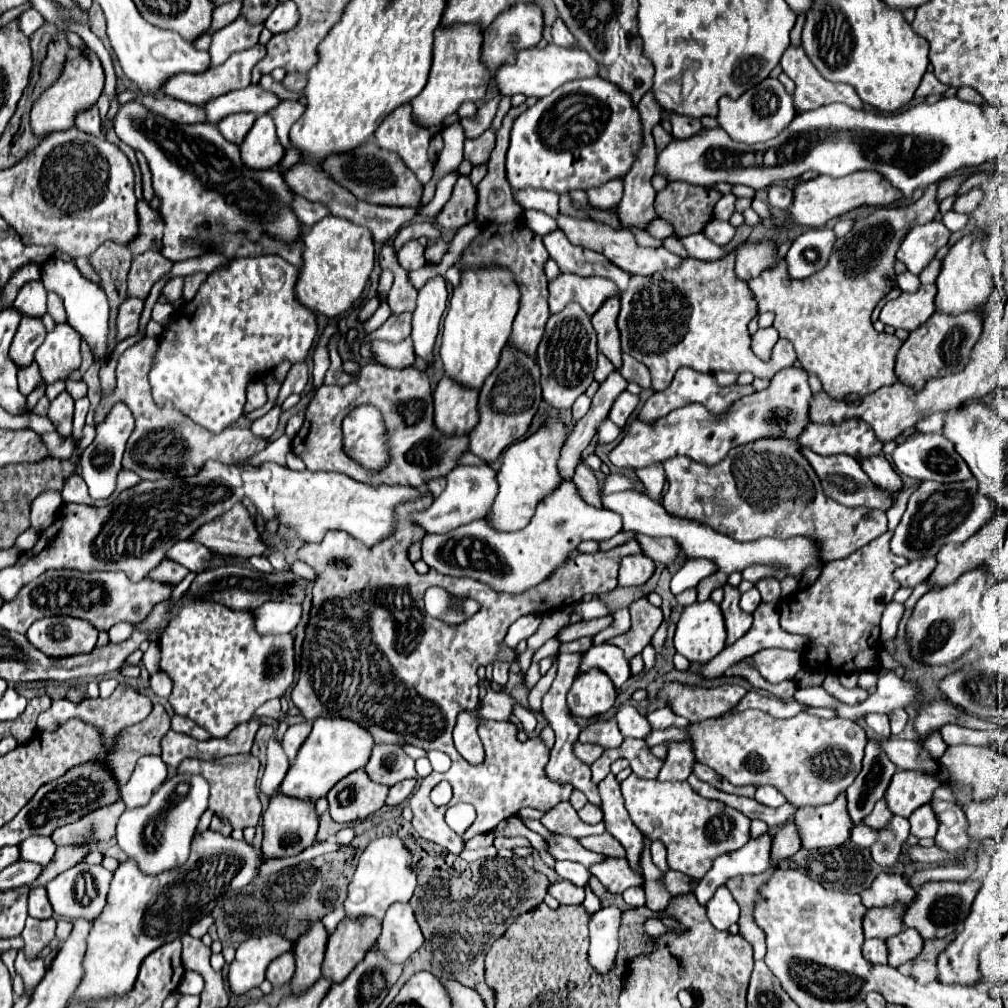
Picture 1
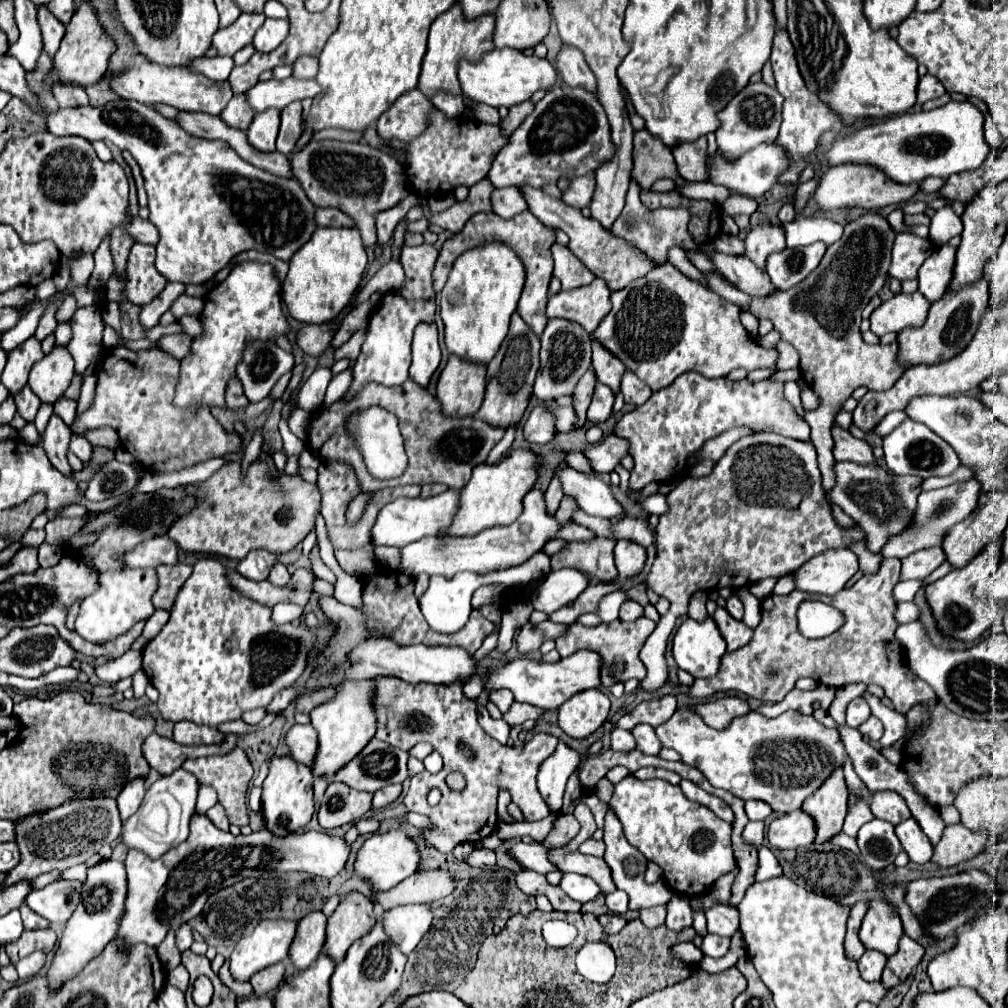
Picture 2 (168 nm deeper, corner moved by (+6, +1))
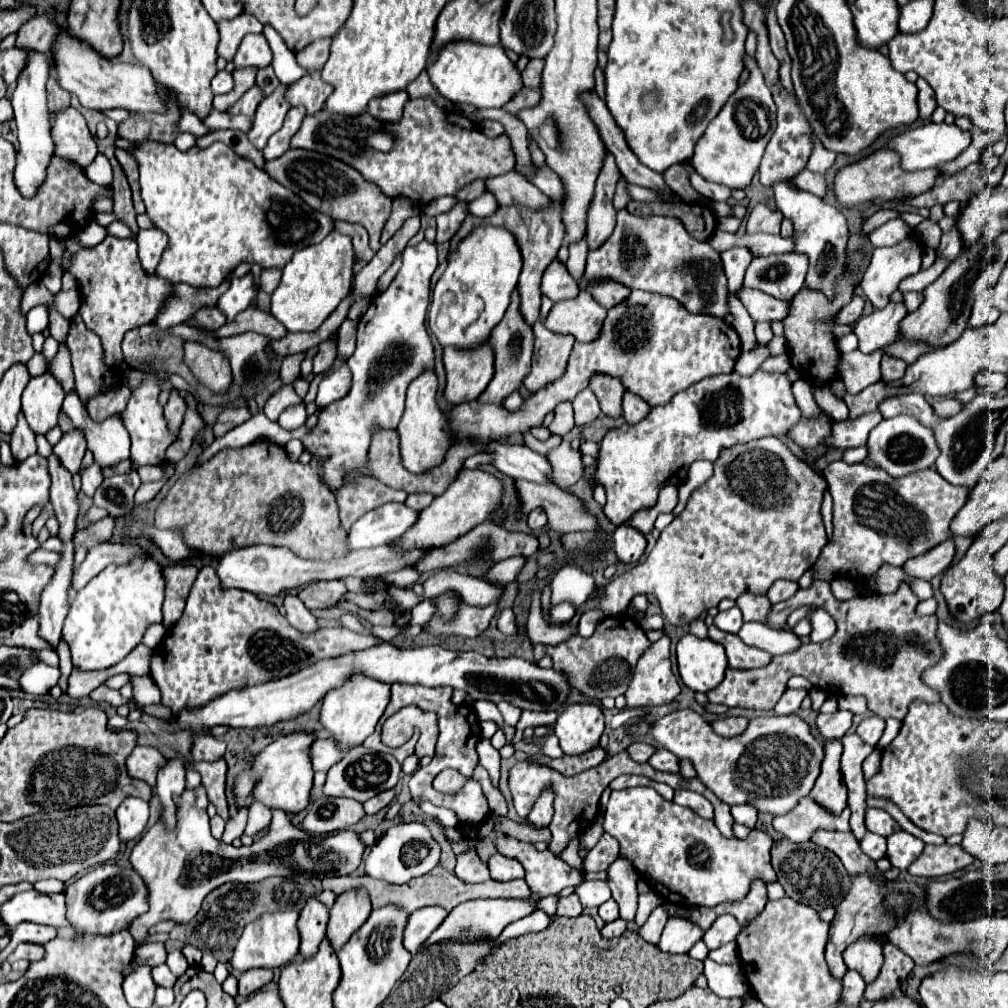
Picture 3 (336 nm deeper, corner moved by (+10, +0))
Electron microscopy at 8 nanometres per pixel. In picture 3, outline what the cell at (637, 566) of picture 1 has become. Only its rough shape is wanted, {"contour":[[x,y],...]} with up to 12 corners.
{"contour":[[631,525],[615,529],[615,553],[623,563],[635,563],[647,541]]}

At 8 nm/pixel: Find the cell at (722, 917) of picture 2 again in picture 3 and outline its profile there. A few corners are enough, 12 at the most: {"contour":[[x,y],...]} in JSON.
{"contour":[[731,915],[719,917],[705,931],[709,951],[735,941],[741,931]]}

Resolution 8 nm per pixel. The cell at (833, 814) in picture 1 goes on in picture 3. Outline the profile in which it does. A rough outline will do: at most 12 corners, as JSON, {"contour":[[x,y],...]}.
{"contour":[[841,741],[825,747],[821,775],[809,797],[831,813],[847,807]]}

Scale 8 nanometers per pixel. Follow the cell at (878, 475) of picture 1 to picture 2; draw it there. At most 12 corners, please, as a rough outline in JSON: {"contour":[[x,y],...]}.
{"contour":[[833,426],[835,460],[877,464],[873,448]]}

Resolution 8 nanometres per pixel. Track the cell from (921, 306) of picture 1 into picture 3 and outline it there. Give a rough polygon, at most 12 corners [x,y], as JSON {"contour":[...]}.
{"contour":[[903,303],[861,317],[853,329],[861,353],[899,339]]}

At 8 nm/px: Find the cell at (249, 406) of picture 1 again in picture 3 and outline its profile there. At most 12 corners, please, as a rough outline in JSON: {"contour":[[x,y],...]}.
{"contour":[[185,343],[185,363],[215,393],[231,385],[221,351]]}

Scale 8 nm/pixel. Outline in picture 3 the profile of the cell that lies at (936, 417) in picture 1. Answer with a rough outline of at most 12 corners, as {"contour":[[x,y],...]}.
{"contour":[[879,411],[833,421],[823,441],[827,447],[851,449],[867,443],[881,421]]}

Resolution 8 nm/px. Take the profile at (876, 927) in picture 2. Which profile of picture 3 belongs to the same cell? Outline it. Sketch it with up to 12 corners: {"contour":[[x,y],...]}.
{"contour":[[863,937],[843,961],[869,985],[883,963],[881,939]]}

